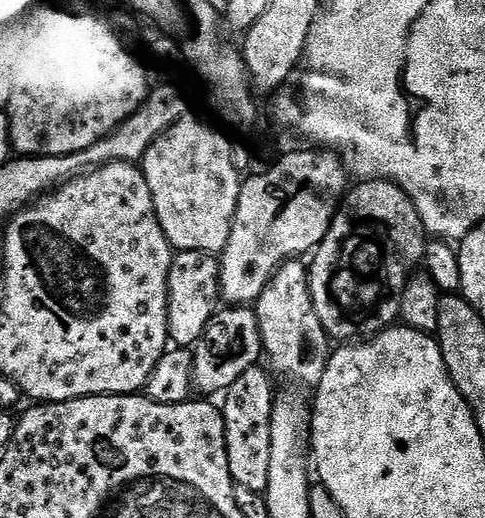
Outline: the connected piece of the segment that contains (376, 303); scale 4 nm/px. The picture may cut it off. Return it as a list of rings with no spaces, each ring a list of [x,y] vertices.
[[[360,181],[353,184],[345,192],[336,211],[336,218],[332,220],[332,226],[328,229],[328,234],[324,236],[324,242],[314,251],[314,256],[310,261],[308,270],[308,282],[310,283],[310,295],[314,303],[314,311],[318,311],[318,319],[322,319],[322,327],[328,332],[329,338],[336,343],[360,343],[365,339],[371,339],[378,333],[386,329],[393,328],[400,321],[400,308],[404,298],[404,288],[412,280],[413,273],[421,268],[425,255],[426,234],[424,224],[414,207],[414,203],[393,181]]]

